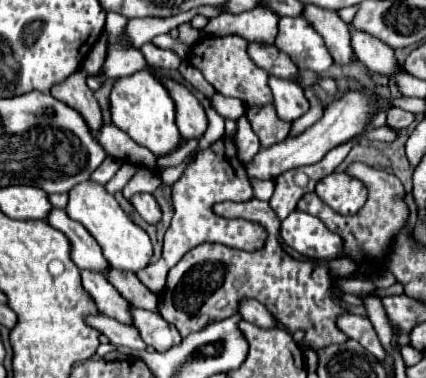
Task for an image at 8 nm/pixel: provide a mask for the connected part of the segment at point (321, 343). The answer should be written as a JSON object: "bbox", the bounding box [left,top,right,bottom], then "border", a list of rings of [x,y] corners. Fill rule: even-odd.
{"bbox":[160,197,350,349],"border":[[[252,197],[250,201],[234,203],[224,201],[214,205],[214,213],[222,217],[246,217],[250,221],[260,223],[268,231],[268,241],[264,249],[246,253],[240,249],[230,249],[218,243],[202,243],[190,249],[168,273],[166,287],[160,295],[160,315],[176,325],[182,337],[188,337],[194,331],[204,329],[212,321],[220,321],[224,317],[236,315],[238,305],[250,297],[268,307],[274,317],[288,327],[290,333],[304,331],[302,347],[308,349],[324,349],[326,345],[346,343],[350,337],[338,329],[338,317],[348,313],[340,301],[342,291],[338,287],[338,277],[332,273],[332,259],[294,259],[280,245],[280,221],[274,217],[274,209],[270,209],[268,201],[260,201]]]}

